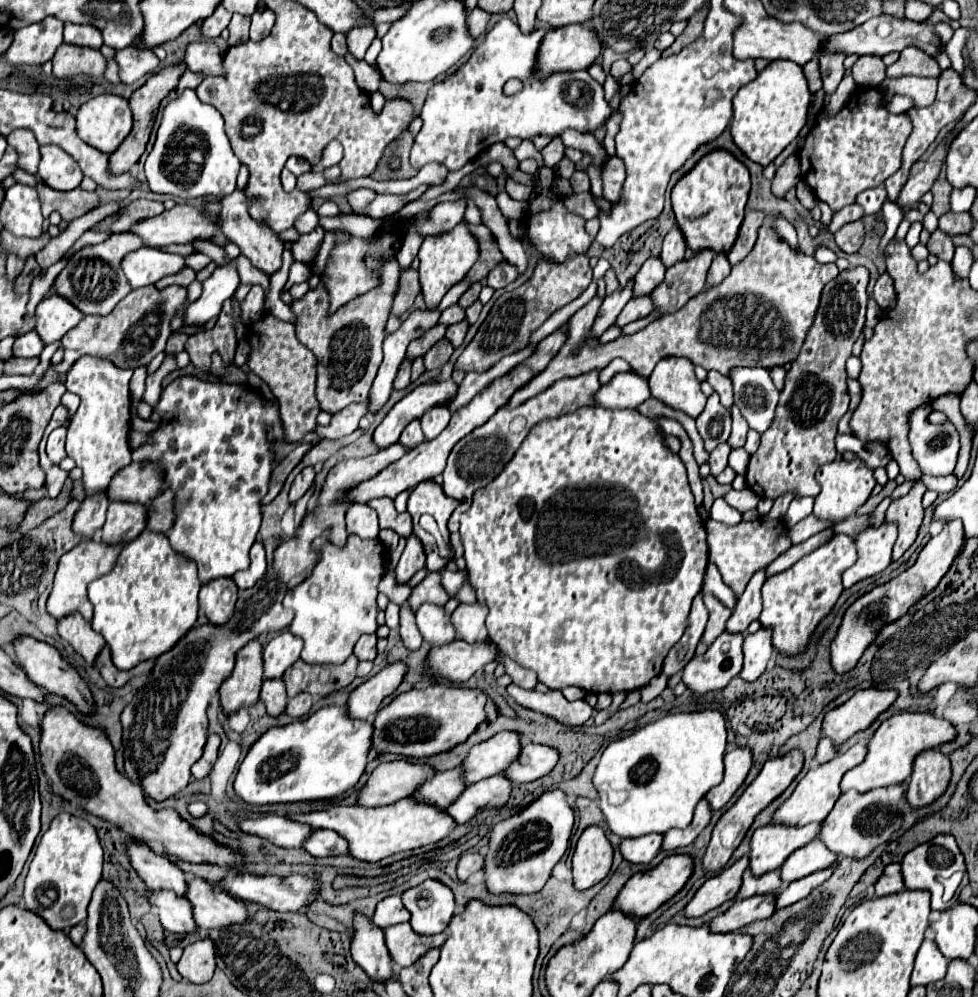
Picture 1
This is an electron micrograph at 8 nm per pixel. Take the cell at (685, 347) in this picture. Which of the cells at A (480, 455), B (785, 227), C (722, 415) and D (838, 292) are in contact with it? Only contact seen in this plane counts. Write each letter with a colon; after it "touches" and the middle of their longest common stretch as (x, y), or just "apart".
A: touches (550, 385)
B: touches (781, 236)
C: apart
D: touches (814, 316)

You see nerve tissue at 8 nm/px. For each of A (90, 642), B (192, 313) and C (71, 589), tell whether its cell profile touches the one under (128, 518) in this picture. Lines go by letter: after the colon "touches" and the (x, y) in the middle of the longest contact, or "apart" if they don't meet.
A: apart
B: apart
C: touches (111, 544)

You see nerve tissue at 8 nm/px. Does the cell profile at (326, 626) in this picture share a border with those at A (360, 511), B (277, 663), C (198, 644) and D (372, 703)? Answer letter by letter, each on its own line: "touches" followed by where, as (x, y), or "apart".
A: touches (360, 537)
B: touches (299, 639)
C: touches (311, 570)
D: apart

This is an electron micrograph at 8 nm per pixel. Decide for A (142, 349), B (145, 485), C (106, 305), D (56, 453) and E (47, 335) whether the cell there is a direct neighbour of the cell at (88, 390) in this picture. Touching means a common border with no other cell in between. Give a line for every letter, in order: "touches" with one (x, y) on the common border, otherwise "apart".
A: touches (99, 356)
B: touches (115, 472)
C: apart
D: touches (65, 443)
E: apart

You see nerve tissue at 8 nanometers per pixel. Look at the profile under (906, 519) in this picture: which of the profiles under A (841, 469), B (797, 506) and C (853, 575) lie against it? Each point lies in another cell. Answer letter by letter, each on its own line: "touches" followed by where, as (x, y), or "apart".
A: apart
B: apart
C: touches (895, 538)

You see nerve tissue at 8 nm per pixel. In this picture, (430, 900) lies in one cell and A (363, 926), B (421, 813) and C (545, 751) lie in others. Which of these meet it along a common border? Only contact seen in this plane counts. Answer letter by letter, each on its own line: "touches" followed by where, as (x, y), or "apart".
A: apart
B: apart
C: apart

